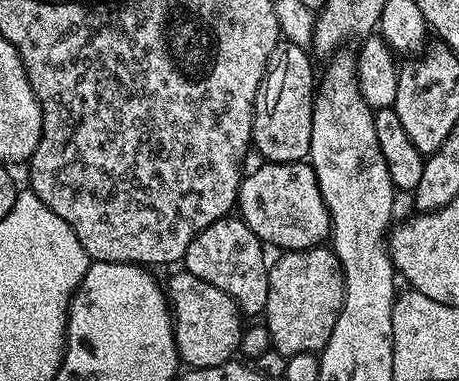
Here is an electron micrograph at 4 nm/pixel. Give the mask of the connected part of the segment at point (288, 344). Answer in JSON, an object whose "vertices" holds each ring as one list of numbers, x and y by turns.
{"vertices":[[325,245,314,246,310,250,288,250,281,255,278,263,269,267,268,304,264,311,264,325,270,333,273,350,285,354,318,354,328,344,332,328,336,328,336,316,344,304,344,272,340,260,333,249]]}

